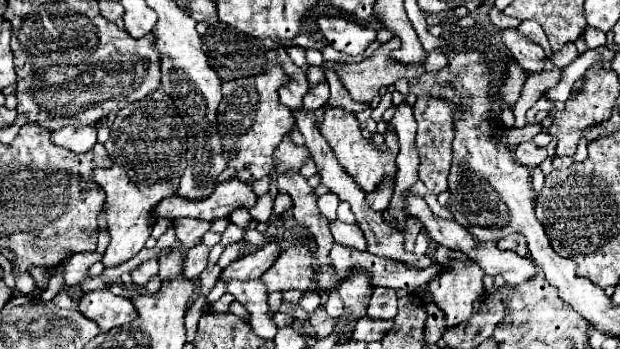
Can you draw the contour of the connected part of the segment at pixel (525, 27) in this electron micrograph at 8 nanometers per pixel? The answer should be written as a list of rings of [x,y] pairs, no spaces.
[[[524,20],[517,29],[520,33],[524,33],[528,39],[538,43],[544,49],[547,58],[551,56],[553,51],[550,47],[548,38],[544,33],[542,26],[537,21]]]

